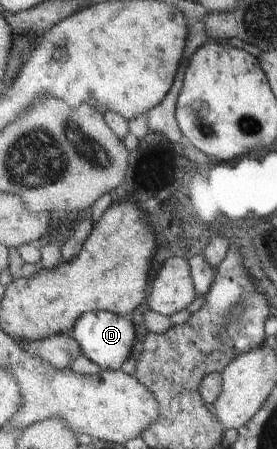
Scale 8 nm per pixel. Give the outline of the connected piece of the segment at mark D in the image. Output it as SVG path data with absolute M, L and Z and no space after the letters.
M96 311L83 315L71 335L81 343L85 356L97 363L101 369L119 371L125 365L125 361L131 358L131 351L137 339L137 329L131 317L116 312Z

